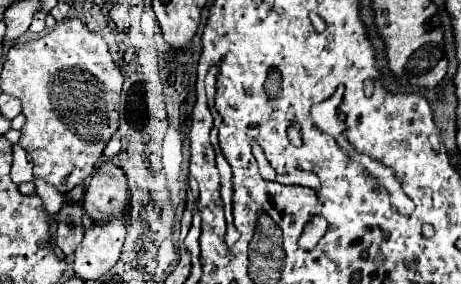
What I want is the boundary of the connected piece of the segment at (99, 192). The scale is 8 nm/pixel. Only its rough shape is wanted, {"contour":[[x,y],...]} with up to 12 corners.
{"contour":[[117,165],[97,167],[83,209],[93,221],[127,209],[127,179]]}

